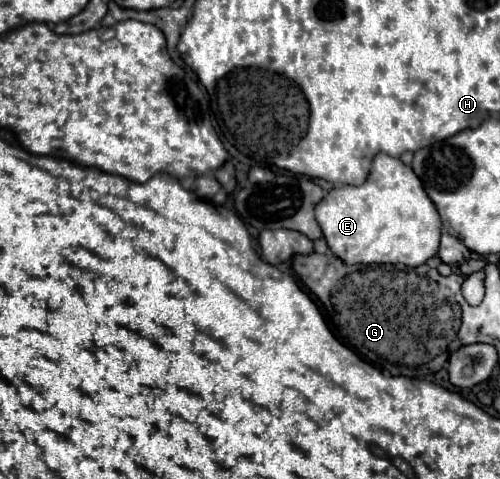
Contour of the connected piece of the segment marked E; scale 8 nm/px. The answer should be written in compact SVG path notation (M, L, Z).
M377 153L363 185L333 187L315 207L329 249L345 263L423 265L439 249L441 219L413 169L397 157Z

